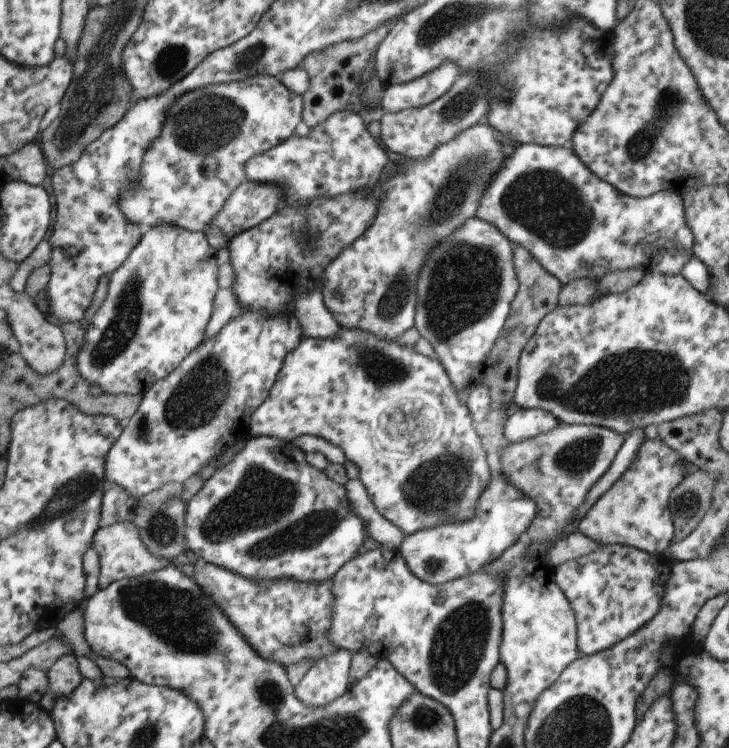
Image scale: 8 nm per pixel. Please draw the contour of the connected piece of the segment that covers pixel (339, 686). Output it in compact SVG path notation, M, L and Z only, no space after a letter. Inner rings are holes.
M340 649L312 665L295 688L295 695L311 707L323 707L348 693L352 653Z

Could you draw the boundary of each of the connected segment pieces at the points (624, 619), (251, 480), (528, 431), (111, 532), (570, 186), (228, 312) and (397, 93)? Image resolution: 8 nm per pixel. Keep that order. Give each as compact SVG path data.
M602 545L587 555L567 560L556 567L555 581L573 606L577 622L577 648L580 654L591 655L614 646L633 635L661 609L665 584L672 562L664 554L653 555L628 545Z
M253 436L244 443L244 446L214 474L204 481L202 488L187 502L186 511L186 530L185 537L187 540L187 548L192 550L200 559L206 562L217 564L219 567L226 568L232 572L245 576L250 579L279 579L293 578L297 581L323 581L332 578L338 569L346 564L347 560L354 558L363 545L367 537L363 520L356 516L350 508L346 496L345 485L338 484L333 481L324 471L314 468L305 458L306 452L300 447L294 445L292 441L279 439L273 436Z
M516 408L508 413L505 435L511 443L534 438L558 426L559 420L544 409Z
M120 521L110 526L100 527L91 540L91 546L99 558L98 589L104 590L110 583L145 575L170 565L170 561L154 556L142 542L139 530L130 521Z
M536 143L521 144L512 154L506 155L501 167L491 178L489 185L479 198L479 205L475 216L493 224L502 232L510 242L523 246L552 276L555 276L564 286L576 279L594 279L599 281L604 275L625 271L628 269L640 269L642 272L658 271L663 275L680 275L686 263L695 257L693 253L694 237L685 219L685 210L681 194L678 192L660 191L649 197L633 197L620 192L615 186L600 180L577 157L572 147L545 147Z
M232 287L218 290L212 303L211 317L206 325L204 341L217 335L222 327L240 312L240 308Z
M444 63L410 82L389 86L382 92L380 111L395 113L433 103L452 88L459 75L456 63Z

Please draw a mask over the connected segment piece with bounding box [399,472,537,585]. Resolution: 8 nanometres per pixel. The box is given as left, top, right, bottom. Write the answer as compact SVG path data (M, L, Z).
M500 472L494 474L489 486L479 496L475 515L470 520L463 523L447 522L433 529L405 535L399 553L411 573L422 581L439 585L480 572L485 564L497 559L514 541L524 537L525 530L536 517L536 511L535 502L511 485Z

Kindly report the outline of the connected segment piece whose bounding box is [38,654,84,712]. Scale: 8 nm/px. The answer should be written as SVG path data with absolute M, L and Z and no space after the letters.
M74 654L64 655L55 660L45 675L46 692L42 694L38 703L48 712L56 701L60 702L62 697L71 695L71 692L84 680Z

